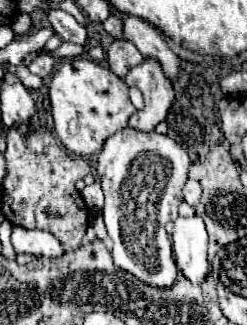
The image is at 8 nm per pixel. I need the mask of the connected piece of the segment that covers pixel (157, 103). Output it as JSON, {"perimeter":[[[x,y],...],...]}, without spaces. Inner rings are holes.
{"perimeter":[[[144,58],[142,64],[134,66],[124,76],[124,82],[128,86],[136,86],[144,94],[144,110],[130,118],[130,126],[140,132],[152,132],[156,124],[166,120],[174,102],[172,82],[164,76],[160,62],[154,58]]]}

